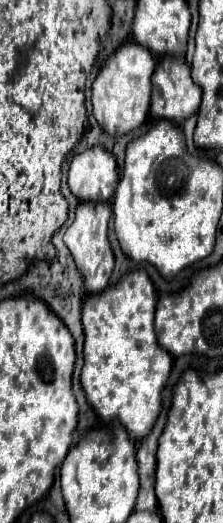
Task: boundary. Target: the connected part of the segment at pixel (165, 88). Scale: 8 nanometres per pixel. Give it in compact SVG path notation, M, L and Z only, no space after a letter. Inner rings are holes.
M162 58L152 76L152 104L150 114L174 124L182 124L188 116L196 114L202 102L202 90L192 78L190 66L182 58Z

